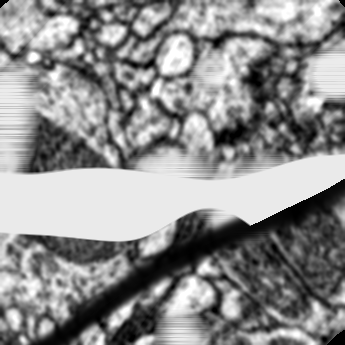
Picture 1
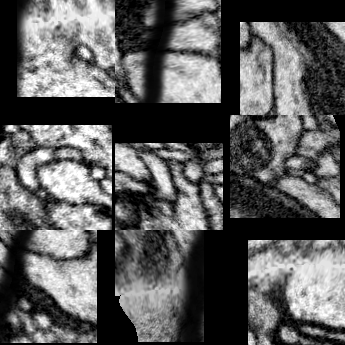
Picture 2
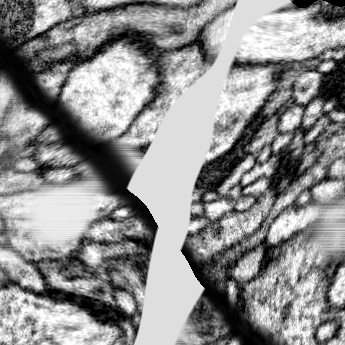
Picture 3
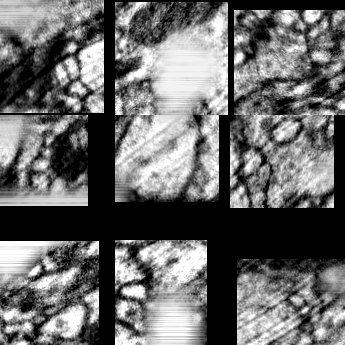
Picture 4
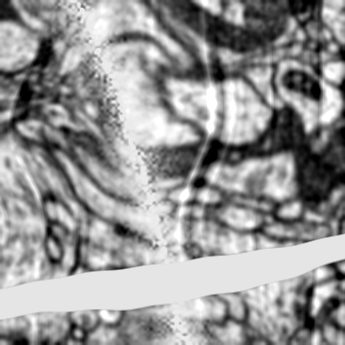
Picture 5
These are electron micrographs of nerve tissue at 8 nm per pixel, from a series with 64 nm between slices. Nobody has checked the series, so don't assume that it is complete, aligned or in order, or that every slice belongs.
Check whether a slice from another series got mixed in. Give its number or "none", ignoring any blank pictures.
1

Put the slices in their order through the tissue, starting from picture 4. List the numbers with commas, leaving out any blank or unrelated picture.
4, 3, 5, 2

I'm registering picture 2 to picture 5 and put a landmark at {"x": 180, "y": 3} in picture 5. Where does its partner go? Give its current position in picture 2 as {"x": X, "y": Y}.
{"x": 296, "y": 210}

